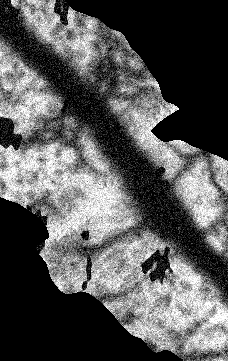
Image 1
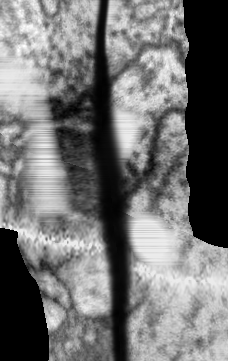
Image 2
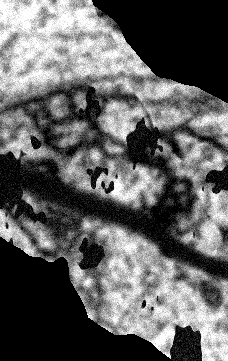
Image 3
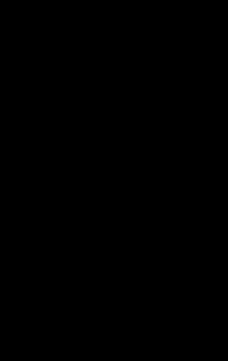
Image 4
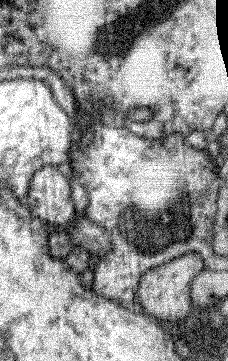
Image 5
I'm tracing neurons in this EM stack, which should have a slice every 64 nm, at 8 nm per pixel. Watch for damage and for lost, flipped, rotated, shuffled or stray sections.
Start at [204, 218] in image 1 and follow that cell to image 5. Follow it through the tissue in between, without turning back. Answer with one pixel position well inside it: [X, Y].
[164, 293]

